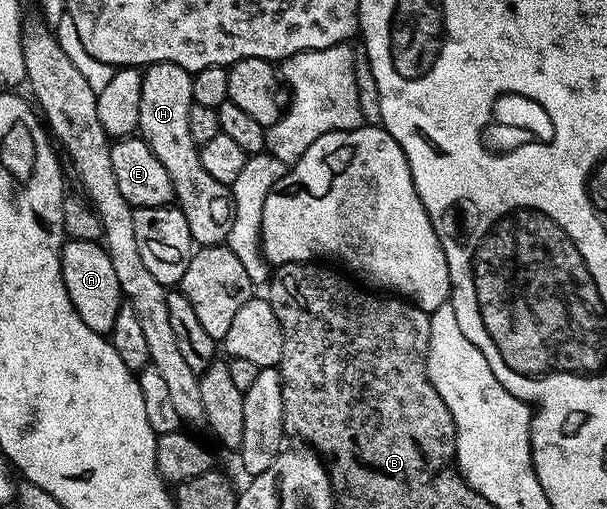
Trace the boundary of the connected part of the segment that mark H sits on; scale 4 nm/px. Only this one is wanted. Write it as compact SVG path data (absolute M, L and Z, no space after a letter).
M156 63L149 65L142 77L140 86L140 122L138 132L142 141L160 158L164 170L168 170L168 178L172 178L174 187L174 200L176 207L184 214L188 222L191 241L198 246L211 244L225 245L228 238L228 230L232 230L232 218L234 217L234 193L224 182L216 182L208 170L204 170L204 162L200 162L198 153L199 145L192 142L192 134L188 131L188 110L193 106L191 73L183 70L174 63Z

